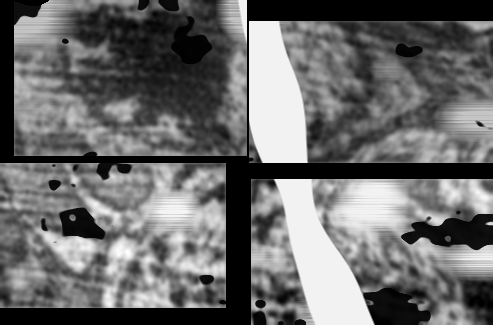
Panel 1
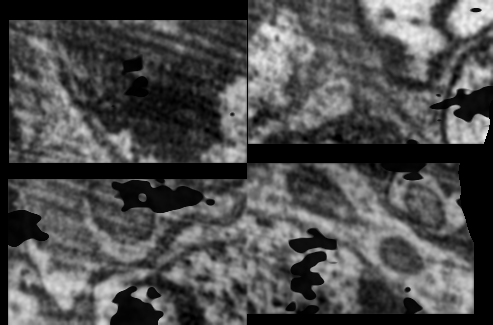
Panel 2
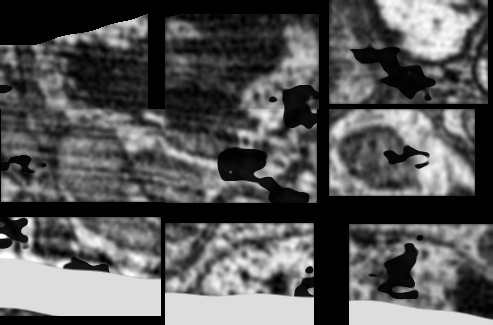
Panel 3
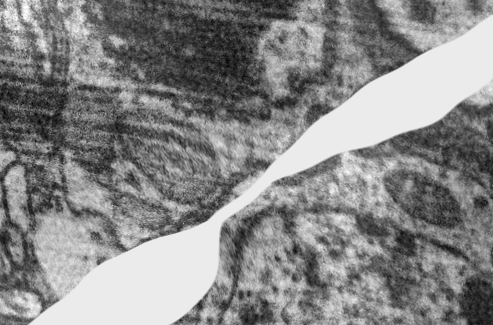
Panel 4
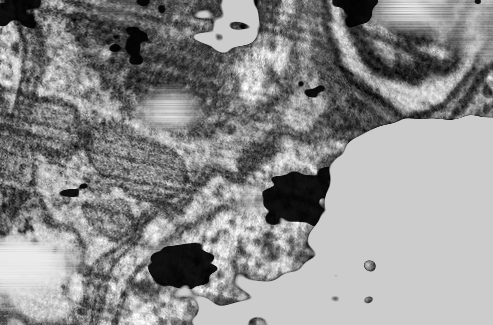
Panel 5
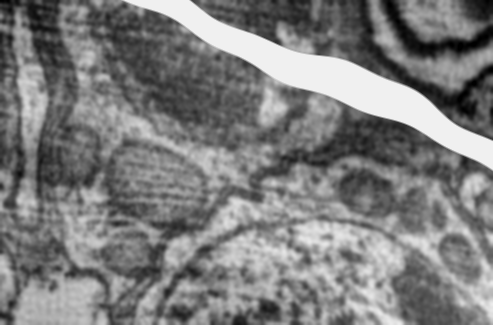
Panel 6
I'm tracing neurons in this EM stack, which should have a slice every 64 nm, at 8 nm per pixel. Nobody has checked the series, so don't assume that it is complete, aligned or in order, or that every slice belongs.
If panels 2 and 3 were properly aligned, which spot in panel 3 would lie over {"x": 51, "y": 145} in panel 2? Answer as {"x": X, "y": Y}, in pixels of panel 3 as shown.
{"x": 70, "y": 127}

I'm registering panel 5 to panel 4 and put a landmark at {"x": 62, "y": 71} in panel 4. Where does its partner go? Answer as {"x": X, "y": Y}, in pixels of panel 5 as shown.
{"x": 30, "y": 78}

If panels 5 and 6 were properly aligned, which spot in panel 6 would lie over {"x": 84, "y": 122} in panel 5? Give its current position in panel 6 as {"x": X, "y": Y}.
{"x": 107, "y": 151}

